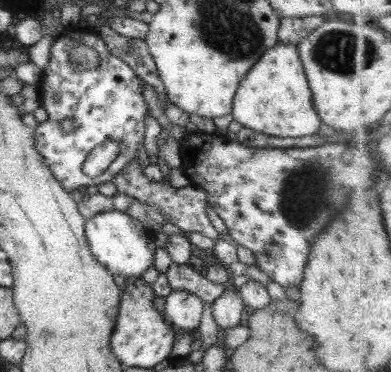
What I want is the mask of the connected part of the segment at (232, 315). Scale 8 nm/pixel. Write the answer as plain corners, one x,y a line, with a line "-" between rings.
231,287
225,289
222,295
211,303
211,307
211,315
220,331
237,326
240,323
242,311
246,310
242,298

